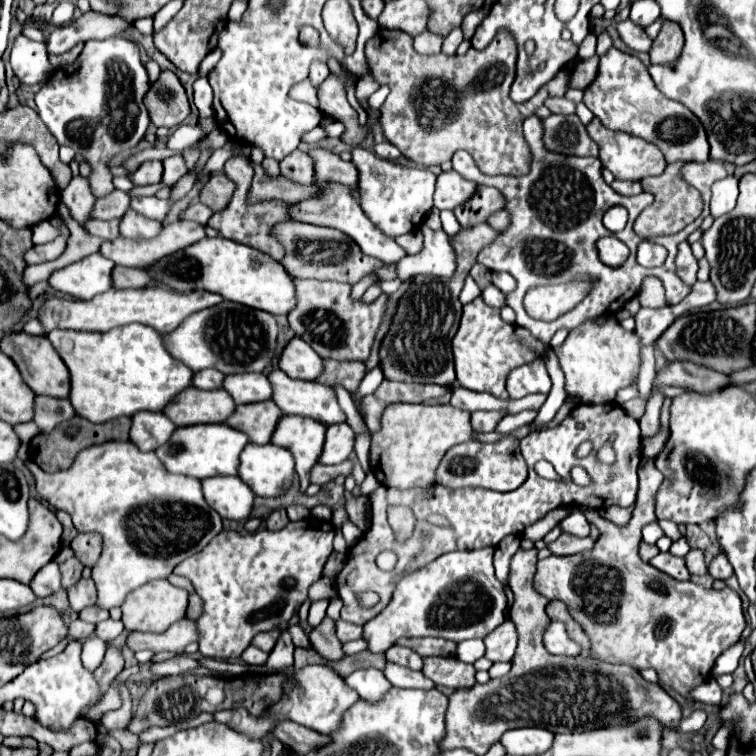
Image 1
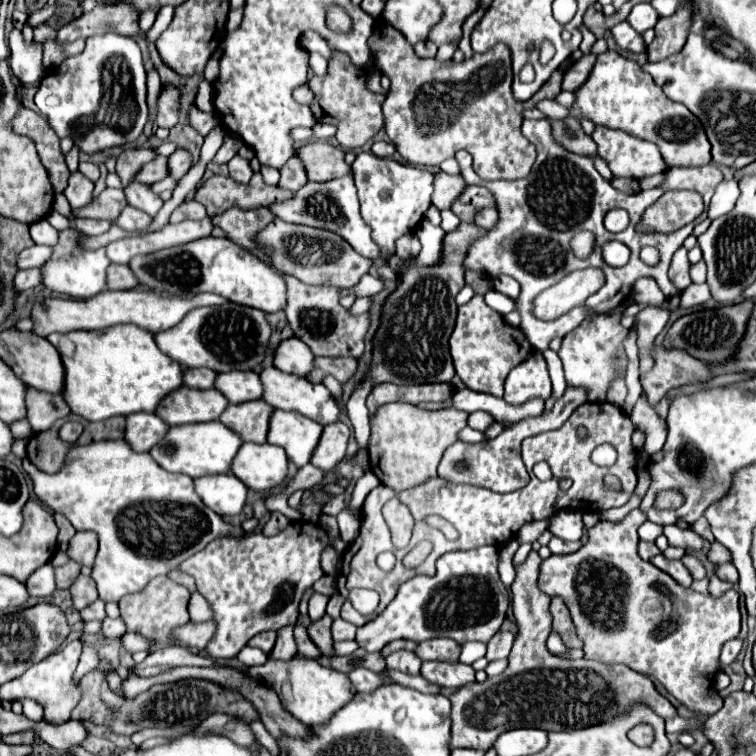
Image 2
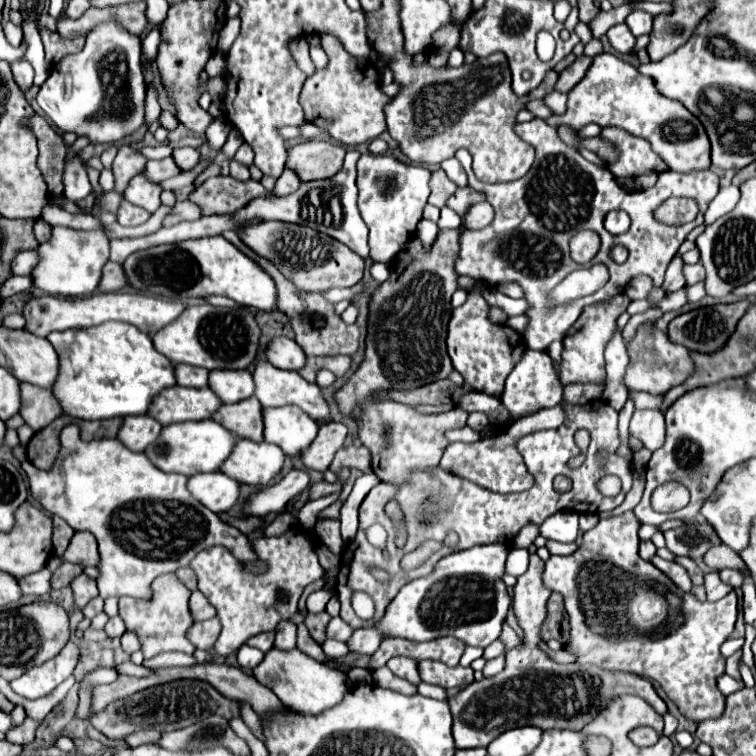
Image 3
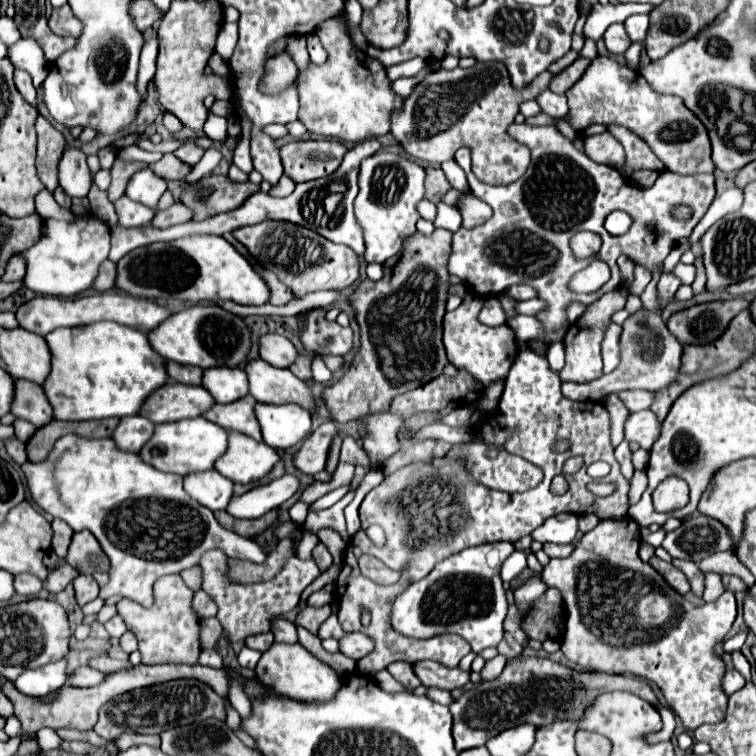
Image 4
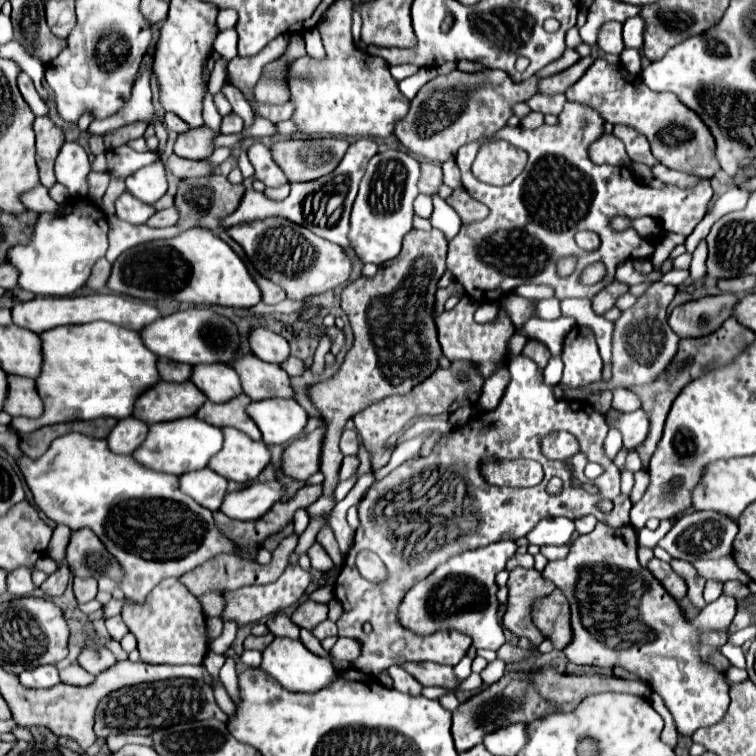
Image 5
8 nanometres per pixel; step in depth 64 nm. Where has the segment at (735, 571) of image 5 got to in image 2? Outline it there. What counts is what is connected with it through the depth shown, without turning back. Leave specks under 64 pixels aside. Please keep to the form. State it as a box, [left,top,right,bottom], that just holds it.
[708,542,730,564]

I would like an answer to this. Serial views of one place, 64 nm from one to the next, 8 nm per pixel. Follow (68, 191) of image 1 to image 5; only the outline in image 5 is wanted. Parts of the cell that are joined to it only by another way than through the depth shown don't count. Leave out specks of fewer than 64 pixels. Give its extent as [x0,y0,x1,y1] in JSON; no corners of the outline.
[56,142,90,198]

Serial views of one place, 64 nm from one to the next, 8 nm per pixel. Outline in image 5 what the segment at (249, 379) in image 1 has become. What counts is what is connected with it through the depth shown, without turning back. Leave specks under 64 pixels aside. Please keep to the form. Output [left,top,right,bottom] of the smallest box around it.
[192,364,242,404]

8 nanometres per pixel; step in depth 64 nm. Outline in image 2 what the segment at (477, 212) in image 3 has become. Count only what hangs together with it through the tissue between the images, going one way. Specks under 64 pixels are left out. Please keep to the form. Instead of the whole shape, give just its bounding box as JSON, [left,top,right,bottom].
[476,208,498,230]

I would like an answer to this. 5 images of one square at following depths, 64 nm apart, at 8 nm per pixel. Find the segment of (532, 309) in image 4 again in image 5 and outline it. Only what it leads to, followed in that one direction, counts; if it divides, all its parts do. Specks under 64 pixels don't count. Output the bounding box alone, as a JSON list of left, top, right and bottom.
[534,298,560,320]

